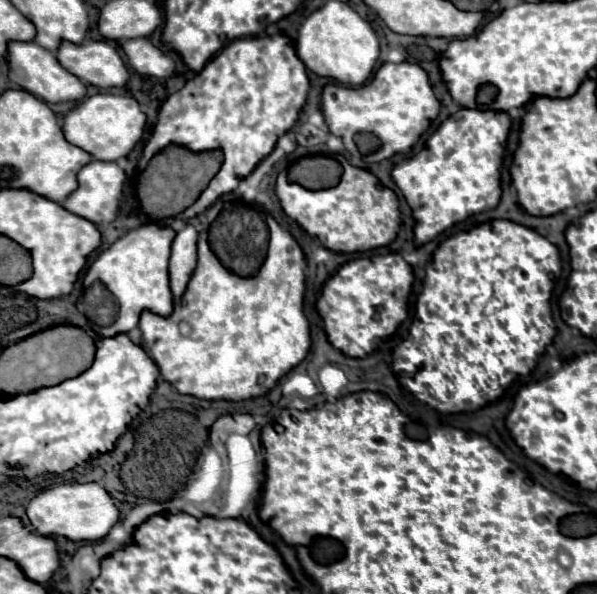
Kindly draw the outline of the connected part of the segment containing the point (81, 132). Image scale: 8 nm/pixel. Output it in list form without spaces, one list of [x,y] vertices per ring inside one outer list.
[[[98,93],[86,97],[64,117],[62,125],[66,139],[88,151],[98,161],[116,161],[120,157],[126,157],[142,139],[144,127],[146,127],[146,113],[140,109],[138,101],[130,95],[112,95],[112,93]]]

